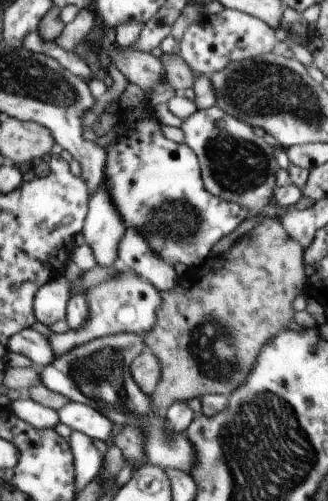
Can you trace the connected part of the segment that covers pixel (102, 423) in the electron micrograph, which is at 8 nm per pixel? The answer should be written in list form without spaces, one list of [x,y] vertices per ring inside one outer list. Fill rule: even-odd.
[[[70,402],[56,412],[59,422],[71,430],[84,433],[92,440],[105,441],[111,435],[111,426],[114,423],[88,405]]]

